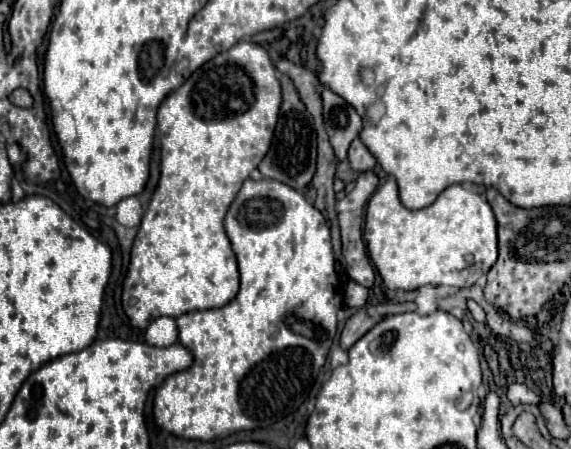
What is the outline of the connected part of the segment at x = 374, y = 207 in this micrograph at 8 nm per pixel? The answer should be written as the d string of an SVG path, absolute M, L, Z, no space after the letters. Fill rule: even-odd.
M388 177L368 201L364 239L388 289L412 291L428 283L470 287L496 263L496 227L498 223L488 201L462 185L450 185L432 205L408 211L398 199L396 179Z

